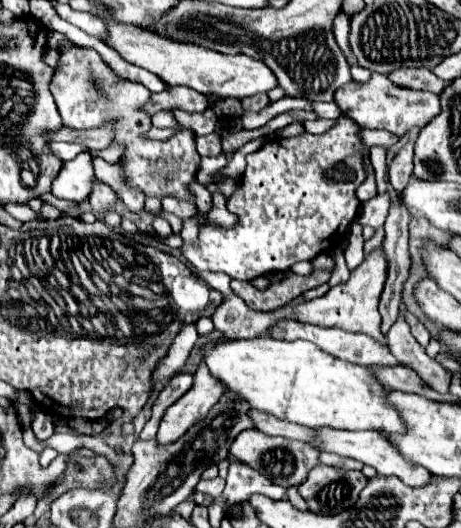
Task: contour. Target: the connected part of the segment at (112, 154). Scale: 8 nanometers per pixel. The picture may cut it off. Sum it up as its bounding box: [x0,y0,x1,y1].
[90,144,122,164]

